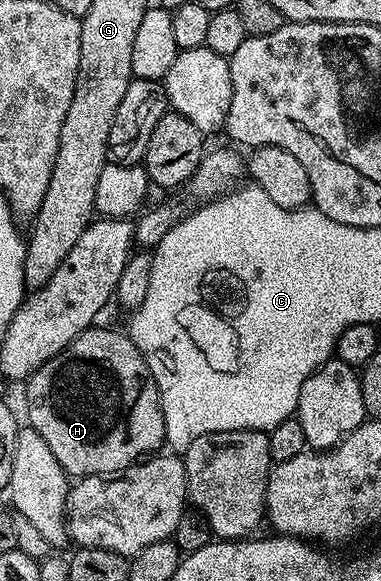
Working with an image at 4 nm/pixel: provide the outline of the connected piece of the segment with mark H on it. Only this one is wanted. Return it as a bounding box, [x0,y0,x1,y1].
[24,325,165,477]

